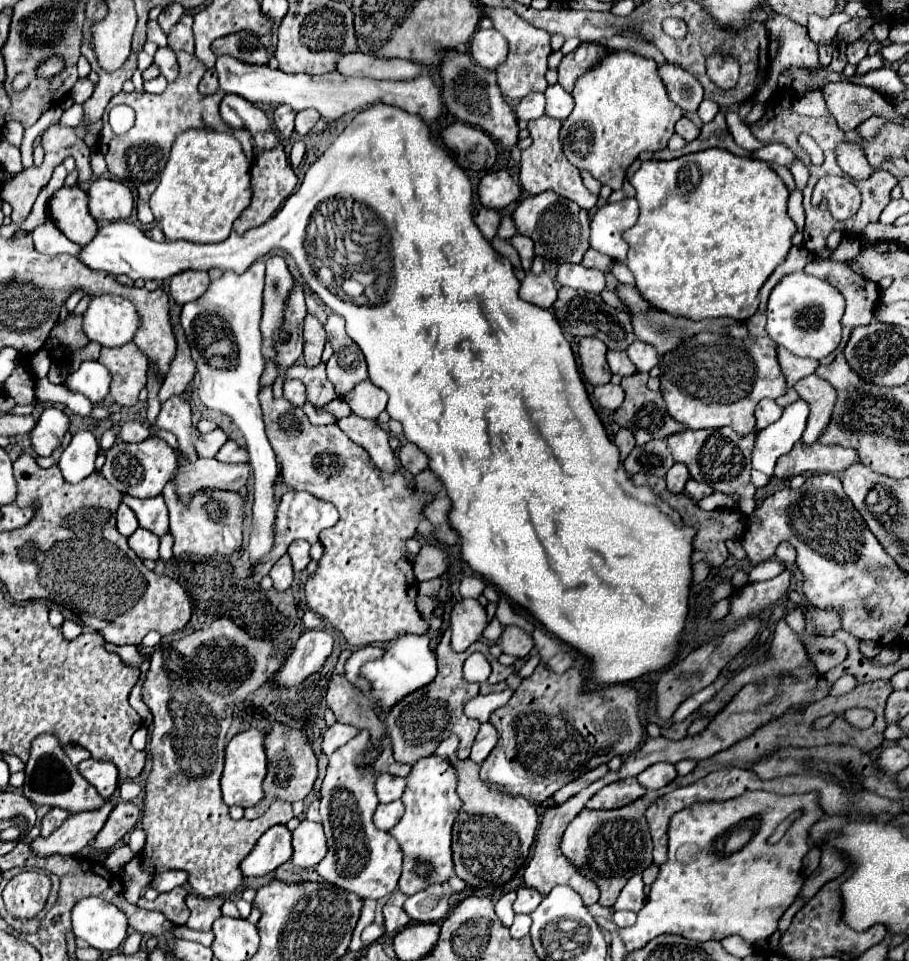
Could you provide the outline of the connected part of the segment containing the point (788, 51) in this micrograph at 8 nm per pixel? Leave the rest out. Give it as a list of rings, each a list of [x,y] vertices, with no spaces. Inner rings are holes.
[[[771,16],[767,20],[767,30],[771,38],[781,40],[781,48],[777,58],[771,62],[769,78],[763,86],[759,86],[759,94],[755,94],[755,100],[771,100],[777,90],[777,76],[783,74],[787,68],[807,68],[815,70],[819,66],[817,48],[811,46],[811,38],[807,34],[807,28],[789,20],[787,16]]]

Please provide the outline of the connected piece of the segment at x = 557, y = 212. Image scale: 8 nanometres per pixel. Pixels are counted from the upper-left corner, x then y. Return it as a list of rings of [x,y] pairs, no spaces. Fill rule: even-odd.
[[[551,190],[521,200],[513,212],[513,220],[517,224],[519,234],[533,238],[535,254],[545,260],[553,260],[557,264],[563,264],[563,262],[579,264],[583,254],[589,250],[589,214],[587,214],[587,210],[579,208],[579,204],[575,204],[563,196],[557,196]]]

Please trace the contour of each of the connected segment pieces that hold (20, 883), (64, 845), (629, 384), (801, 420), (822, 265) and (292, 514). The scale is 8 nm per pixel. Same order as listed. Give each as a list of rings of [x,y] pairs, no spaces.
[[[21,872],[9,880],[3,890],[3,902],[9,914],[19,920],[35,918],[47,904],[51,880],[41,872]]]
[[[107,800],[107,804],[99,810],[71,814],[67,818],[67,822],[63,822],[63,826],[59,830],[55,830],[51,836],[47,836],[47,838],[39,836],[39,838],[31,840],[29,848],[37,856],[49,856],[49,854],[73,856],[91,844],[91,840],[103,828],[107,814],[111,810],[113,810],[113,804]]]
[[[635,372],[635,374],[623,378],[623,380],[621,380],[621,388],[625,390],[625,400],[623,400],[623,404],[621,404],[621,406],[615,410],[615,414],[613,414],[613,416],[615,416],[615,422],[617,422],[621,428],[633,432],[633,436],[635,436],[635,440],[637,440],[637,446],[643,446],[645,442],[653,440],[655,436],[657,436],[657,438],[667,438],[667,436],[671,436],[671,434],[675,434],[675,432],[681,432],[681,430],[685,428],[683,424],[675,422],[675,420],[667,414],[665,402],[663,402],[663,398],[661,398],[661,392],[649,390],[649,388],[647,388],[647,380],[649,380],[649,374],[645,374],[645,372]]]
[[[803,398],[785,406],[783,416],[757,434],[753,450],[753,468],[765,472],[767,476],[773,476],[777,458],[787,454],[793,444],[801,440],[807,416],[809,404],[803,402]]]
[[[823,260],[819,264],[809,262],[803,272],[829,282],[843,294],[843,298],[847,300],[843,326],[855,328],[855,326],[865,326],[873,320],[873,308],[879,298],[875,282],[869,284],[863,276],[851,272],[847,264],[837,264],[829,260]]]
[[[295,490],[287,492],[279,502],[279,514],[277,514],[277,520],[275,520],[275,546],[273,546],[271,554],[267,558],[263,558],[263,562],[259,562],[253,568],[253,578],[261,580],[265,574],[269,574],[271,566],[287,552],[287,548],[291,546],[293,540],[303,538],[309,544],[315,544],[319,540],[321,530],[335,526],[337,520],[339,520],[339,514],[329,502],[323,502],[323,500],[319,500],[319,498],[315,498],[313,494],[307,494],[307,492],[295,492]]]

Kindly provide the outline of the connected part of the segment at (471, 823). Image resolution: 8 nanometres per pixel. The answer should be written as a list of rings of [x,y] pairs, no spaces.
[[[449,736],[437,748],[437,756],[449,760],[459,770],[457,794],[463,798],[459,822],[453,834],[453,862],[455,874],[473,888],[499,888],[507,884],[517,870],[527,862],[529,848],[539,826],[537,808],[527,800],[511,800],[499,790],[487,788],[479,778],[479,764],[457,758],[459,738]]]

